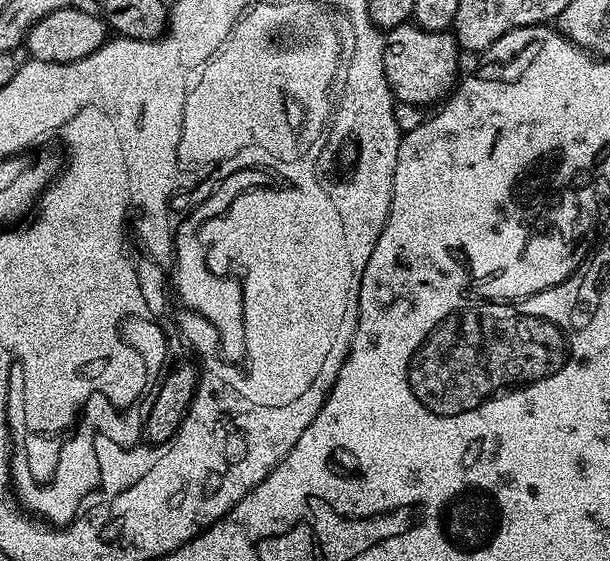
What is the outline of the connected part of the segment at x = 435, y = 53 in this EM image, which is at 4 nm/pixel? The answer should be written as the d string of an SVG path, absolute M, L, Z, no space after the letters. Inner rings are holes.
M414 22L387 29L384 38L384 73L393 97L402 102L421 106L439 105L458 83L456 71L460 68L460 56L462 57L461 49L451 31L431 32L430 30L422 30Z

